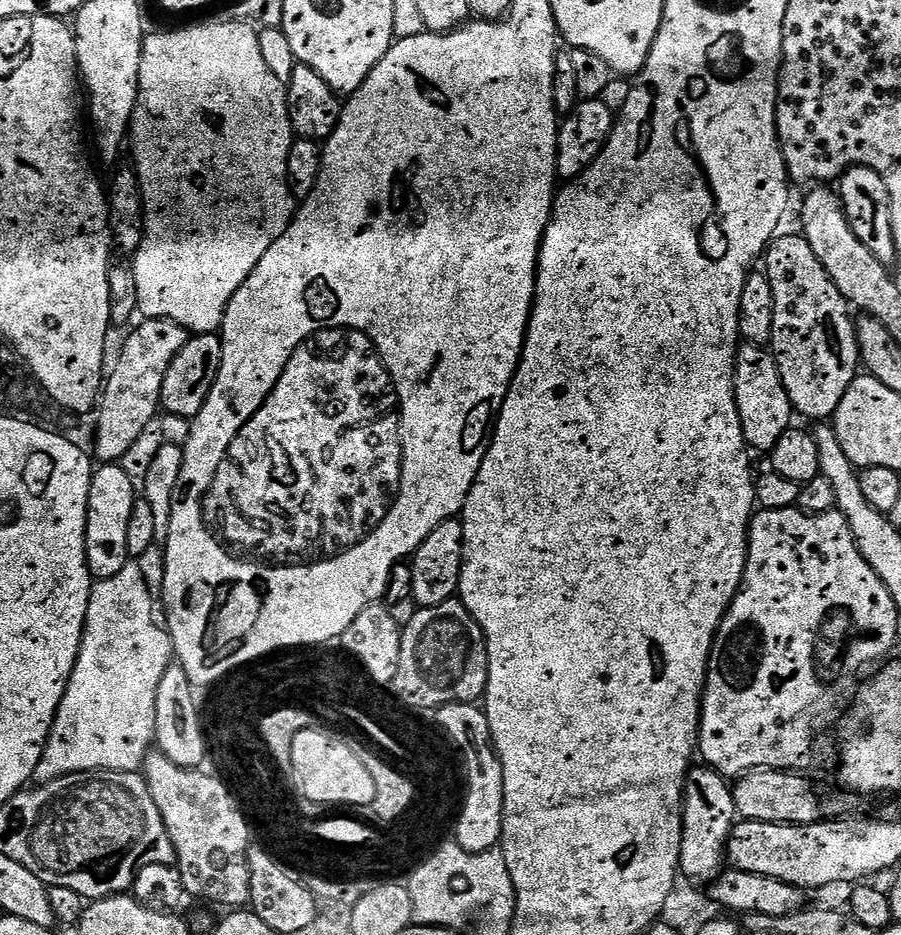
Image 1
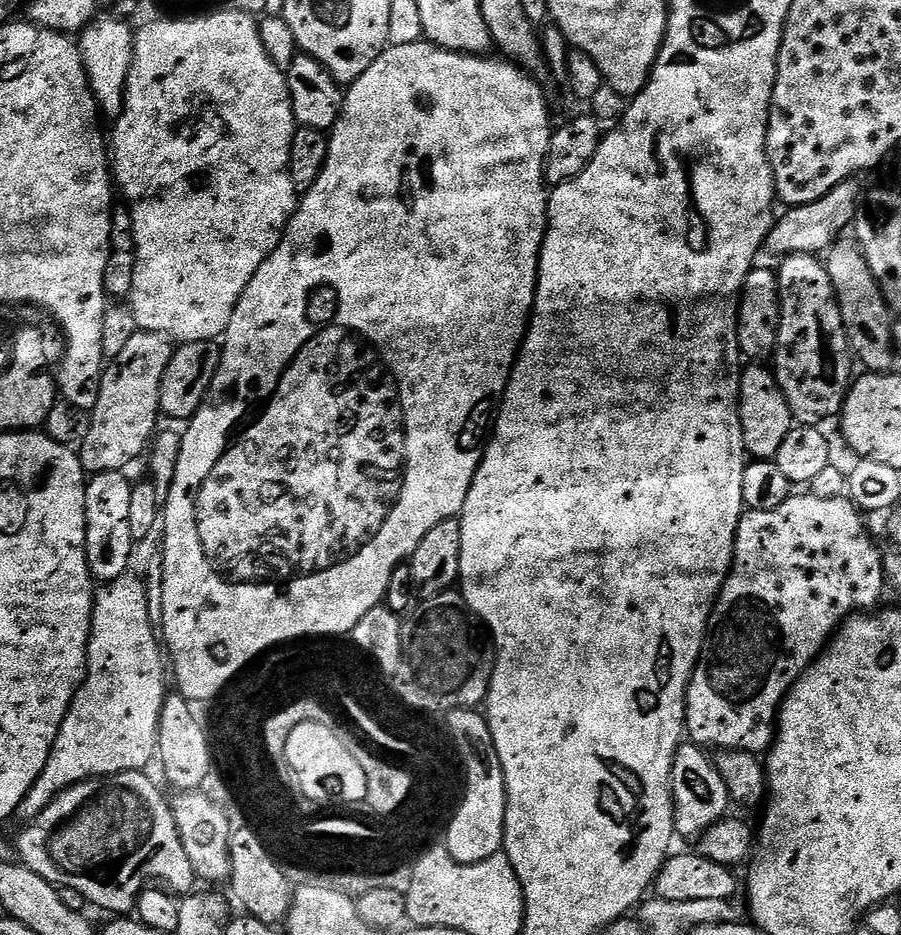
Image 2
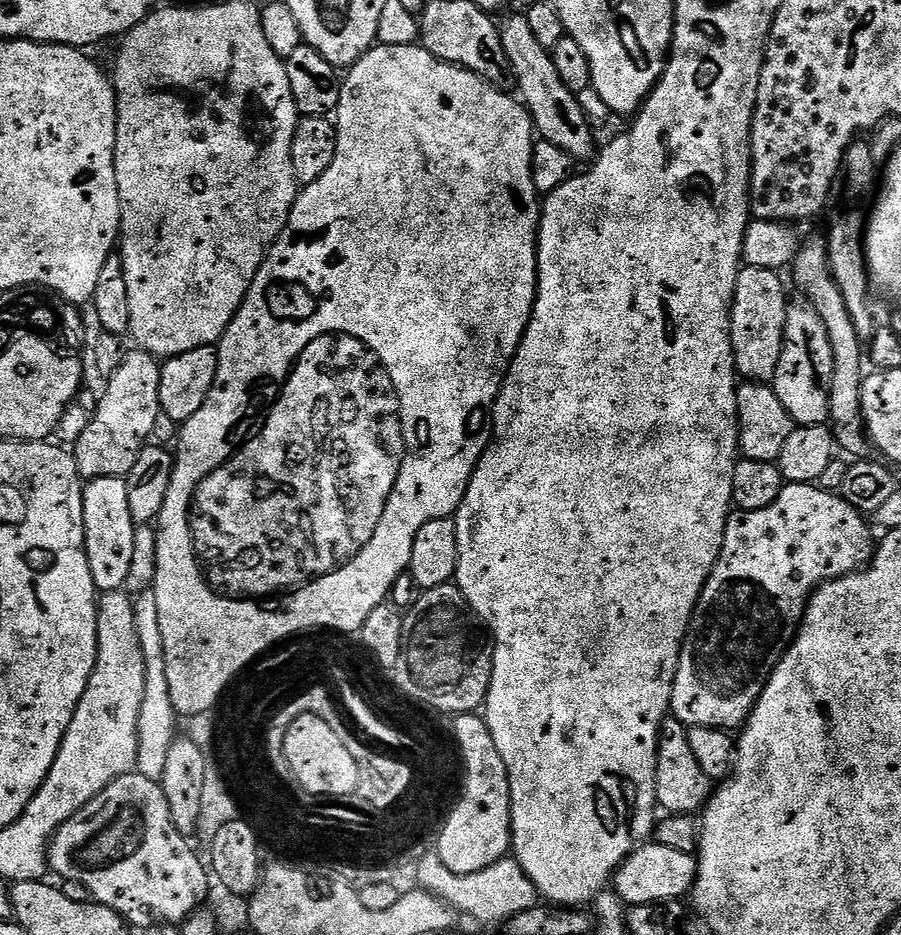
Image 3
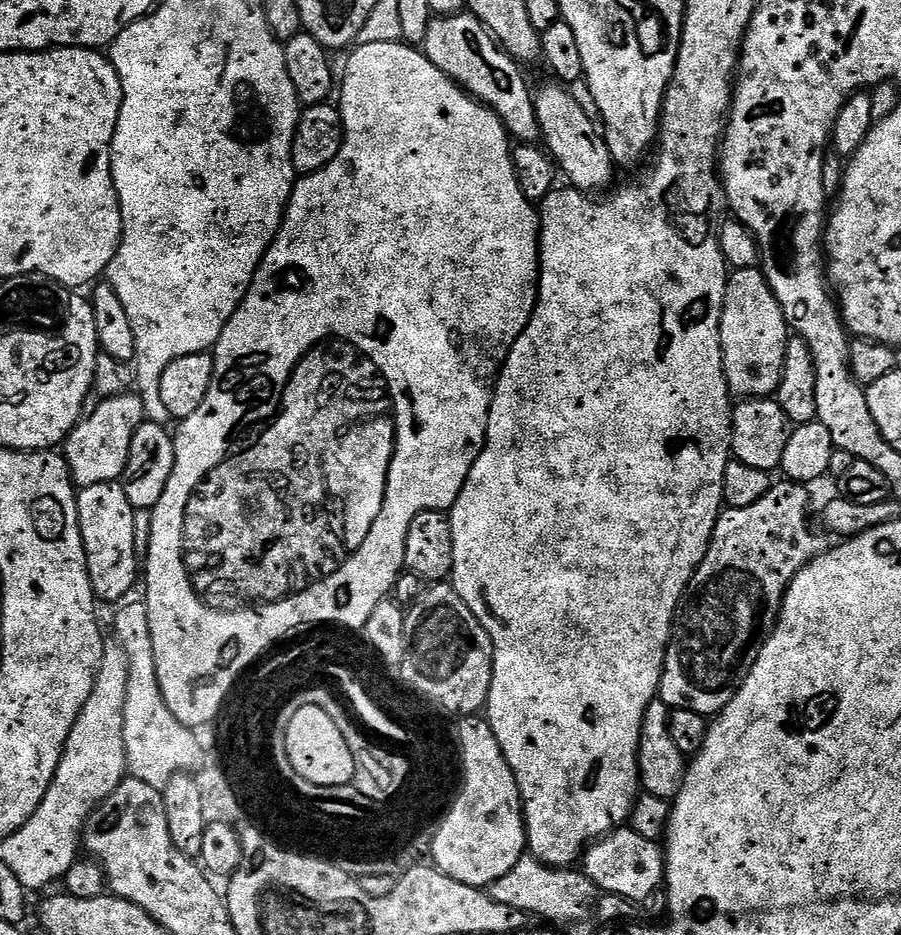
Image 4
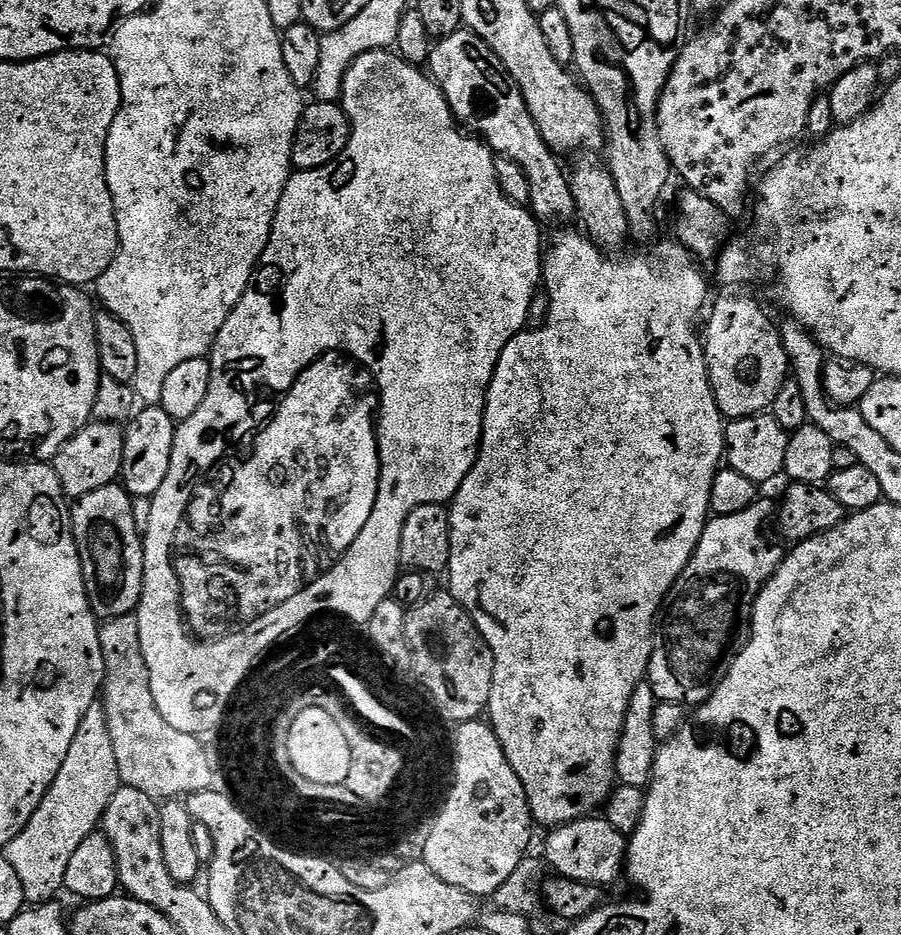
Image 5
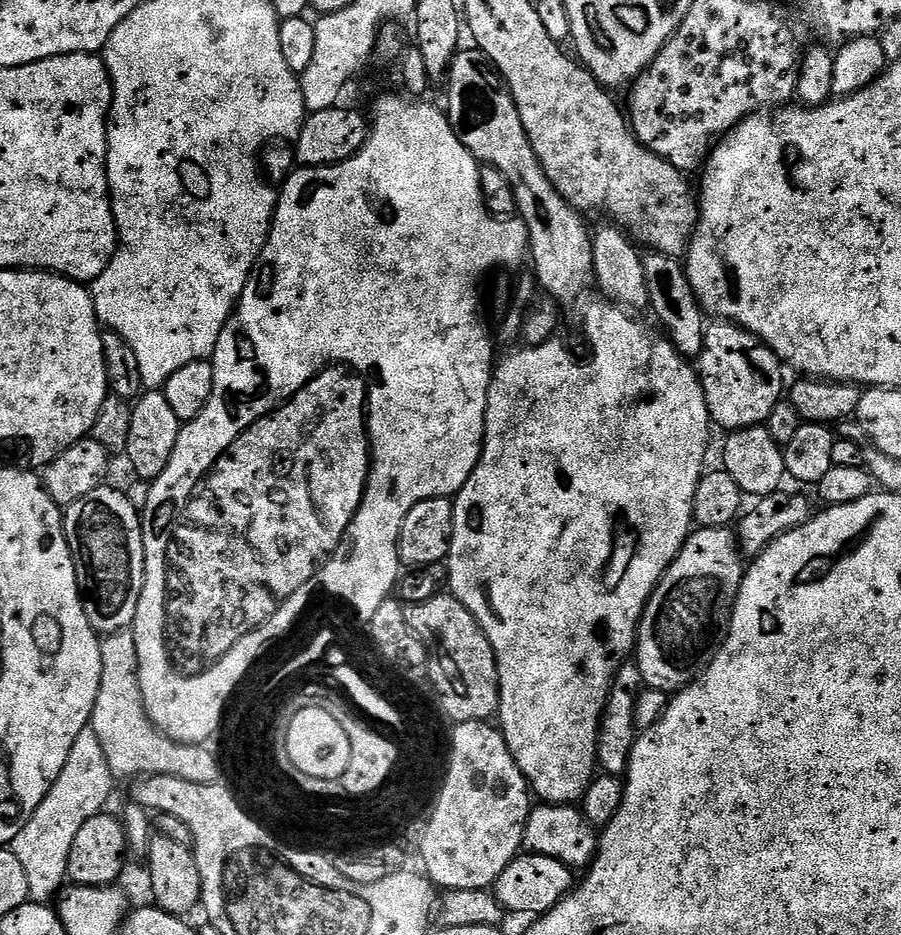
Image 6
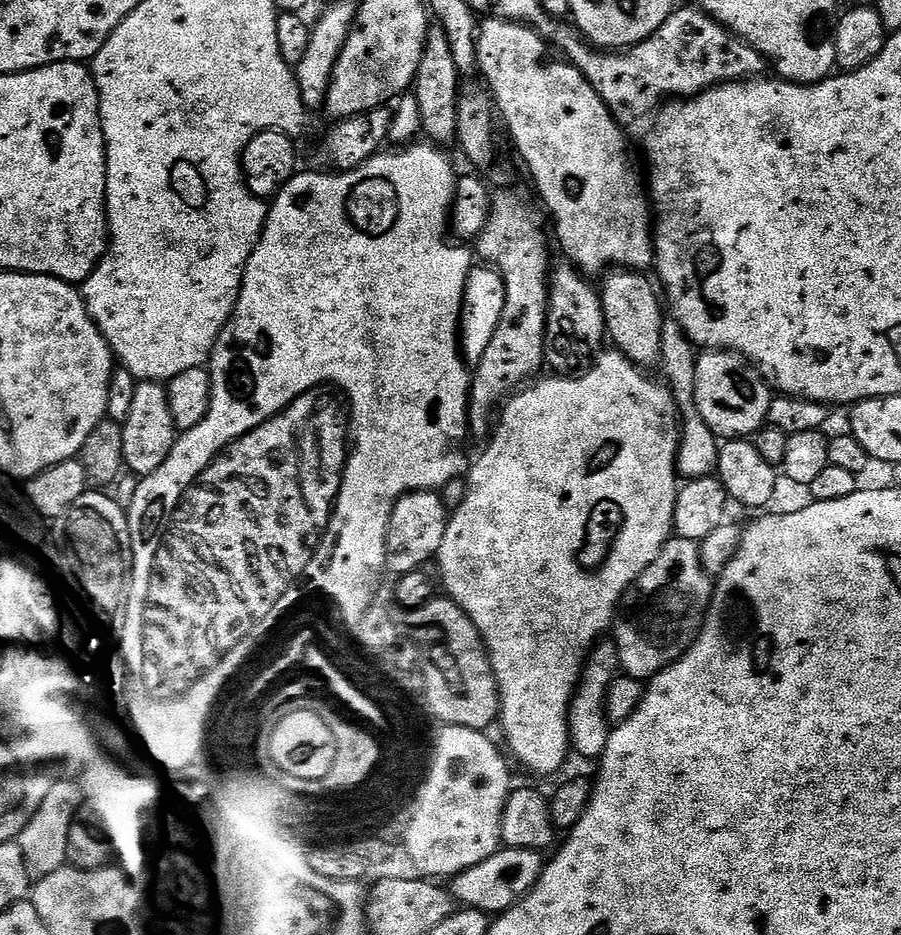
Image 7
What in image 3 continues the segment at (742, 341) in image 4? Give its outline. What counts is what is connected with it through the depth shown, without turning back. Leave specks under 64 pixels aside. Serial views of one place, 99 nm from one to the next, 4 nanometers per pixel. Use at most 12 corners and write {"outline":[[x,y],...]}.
{"outline":[[741,267],[732,299],[737,373],[770,382],[790,297],[780,272]]}

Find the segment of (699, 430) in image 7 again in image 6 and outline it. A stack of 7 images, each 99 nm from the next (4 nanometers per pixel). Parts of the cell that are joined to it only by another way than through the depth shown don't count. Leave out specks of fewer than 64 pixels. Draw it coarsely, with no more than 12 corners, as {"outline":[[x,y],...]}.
{"outline":[[643,257],[648,308],[689,358],[704,345],[706,314],[683,263]]}

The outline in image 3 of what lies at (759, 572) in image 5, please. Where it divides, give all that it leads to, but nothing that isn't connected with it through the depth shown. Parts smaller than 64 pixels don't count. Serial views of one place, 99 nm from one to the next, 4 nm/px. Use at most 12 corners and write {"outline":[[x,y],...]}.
{"outline":[[785,483],[733,511],[671,715],[739,729],[865,513]]}

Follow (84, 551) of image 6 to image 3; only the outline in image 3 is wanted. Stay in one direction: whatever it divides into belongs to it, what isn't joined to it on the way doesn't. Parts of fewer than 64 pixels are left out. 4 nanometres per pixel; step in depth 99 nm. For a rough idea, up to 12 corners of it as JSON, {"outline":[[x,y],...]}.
{"outline":[[125,477],[85,483],[84,549],[101,593],[123,589],[136,528]]}

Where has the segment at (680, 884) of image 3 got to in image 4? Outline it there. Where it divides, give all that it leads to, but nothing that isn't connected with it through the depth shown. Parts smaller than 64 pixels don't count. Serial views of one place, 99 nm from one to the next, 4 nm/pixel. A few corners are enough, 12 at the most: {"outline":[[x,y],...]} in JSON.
{"outline":[[621,826],[585,848],[601,893],[638,902],[661,891],[664,849]]}

